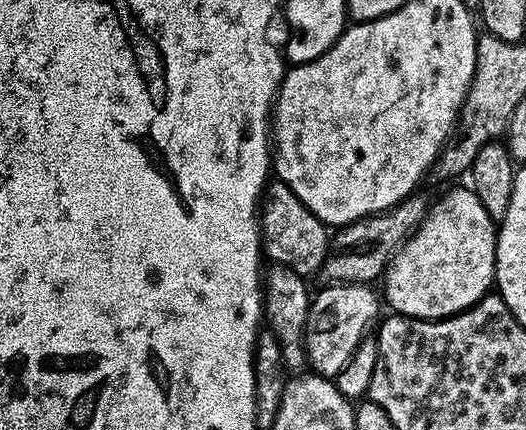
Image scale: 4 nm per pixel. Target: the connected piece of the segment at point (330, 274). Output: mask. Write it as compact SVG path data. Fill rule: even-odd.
M417 193L411 199L401 203L392 211L386 211L382 215L373 215L370 219L364 219L349 227L340 227L331 251L323 268L319 272L319 278L328 285L342 283L375 284L375 279L383 280L392 258L402 250L405 243L415 235L416 230L424 224L428 216L430 202L424 193Z

